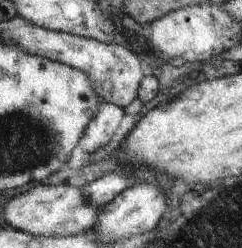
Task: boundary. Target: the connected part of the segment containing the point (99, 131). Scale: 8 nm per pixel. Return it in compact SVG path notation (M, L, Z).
M101 100L96 115L89 121L87 130L81 139L81 148L89 154L93 153L95 148L99 150L99 146L107 144L113 138L115 130L119 128L121 118L123 118L121 107Z

